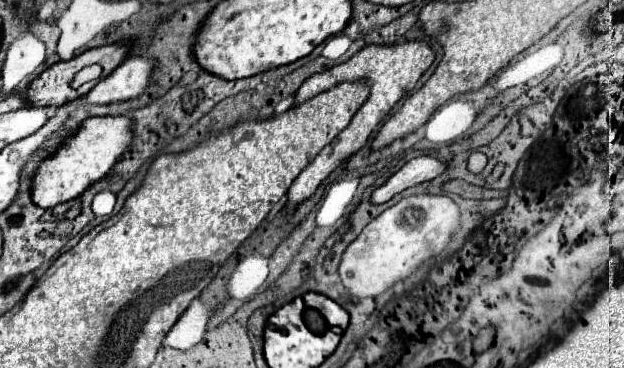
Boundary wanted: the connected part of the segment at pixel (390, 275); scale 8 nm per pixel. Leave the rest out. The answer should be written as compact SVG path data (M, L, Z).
M406 196L398 204L386 208L380 216L376 216L360 232L360 236L350 242L350 246L342 254L342 262L338 268L340 280L352 296L378 296L394 282L408 278L422 262L440 254L448 246L452 232L458 228L460 208L448 196Z

